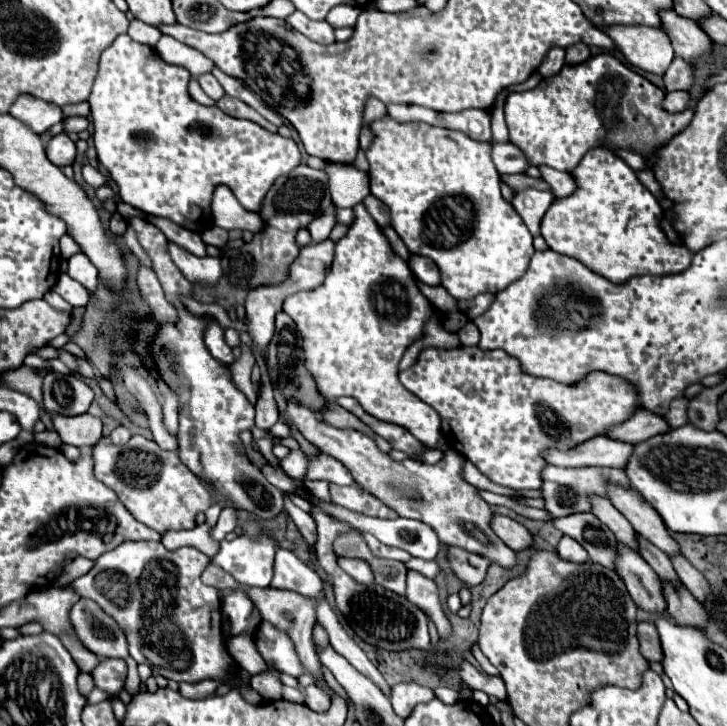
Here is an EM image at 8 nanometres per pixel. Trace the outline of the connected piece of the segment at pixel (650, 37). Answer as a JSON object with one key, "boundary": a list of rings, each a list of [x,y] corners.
{"boundary":[[[611,25],[597,29],[607,33],[625,59],[643,71],[663,75],[673,59],[671,41],[661,29],[639,25]]]}

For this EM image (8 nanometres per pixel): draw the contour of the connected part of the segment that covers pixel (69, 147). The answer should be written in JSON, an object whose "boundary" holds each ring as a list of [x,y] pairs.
{"boundary":[[[55,135],[51,137],[51,141],[47,143],[47,159],[53,163],[53,165],[71,165],[75,155],[77,155],[77,149],[75,149],[75,143],[65,135]]]}

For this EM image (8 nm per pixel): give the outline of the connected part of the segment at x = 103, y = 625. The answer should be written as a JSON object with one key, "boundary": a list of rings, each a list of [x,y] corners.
{"boundary":[[[81,597],[81,599],[73,605],[73,609],[71,609],[71,613],[69,613],[69,619],[71,619],[71,625],[73,625],[73,629],[75,629],[77,637],[79,637],[79,641],[81,641],[91,653],[95,653],[97,657],[119,657],[119,659],[123,659],[123,661],[127,663],[128,671],[125,679],[125,689],[127,689],[129,693],[139,693],[141,679],[137,670],[138,664],[137,662],[135,663],[135,661],[131,659],[131,655],[127,653],[125,635],[121,633],[119,625],[113,621],[113,617],[109,617],[107,613],[103,613],[103,609],[101,609],[93,599]]]}

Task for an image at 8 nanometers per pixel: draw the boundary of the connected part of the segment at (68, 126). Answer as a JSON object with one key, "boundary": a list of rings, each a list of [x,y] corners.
{"boundary":[[[69,117],[65,121],[65,131],[67,133],[79,133],[79,131],[85,131],[89,125],[89,121],[85,117]]]}

